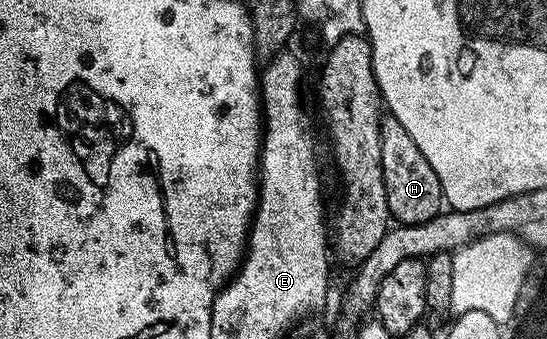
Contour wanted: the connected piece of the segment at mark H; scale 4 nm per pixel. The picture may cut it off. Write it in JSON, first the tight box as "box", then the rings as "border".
{"box":[381,114,442,223],"border":[[[388,114],[381,117],[381,165],[389,213],[398,223],[425,223],[442,211],[442,187],[435,170],[431,170],[431,162],[423,158],[423,150],[415,146],[407,129],[394,116]]]}

